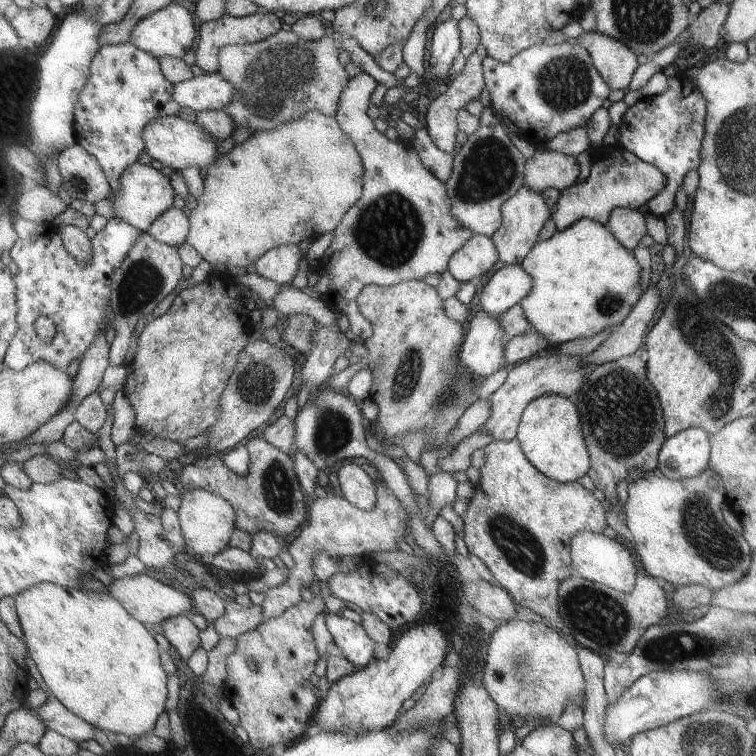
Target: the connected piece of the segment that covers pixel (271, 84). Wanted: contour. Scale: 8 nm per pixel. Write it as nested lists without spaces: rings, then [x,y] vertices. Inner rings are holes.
[[[279,32],[257,44],[227,46],[221,50],[219,74],[235,84],[237,100],[223,110],[233,116],[239,128],[247,126],[255,128],[255,132],[281,128],[283,124],[289,124],[313,110],[335,118],[339,96],[343,96],[351,82],[339,52],[341,48],[333,42],[333,38],[307,42],[295,32]]]

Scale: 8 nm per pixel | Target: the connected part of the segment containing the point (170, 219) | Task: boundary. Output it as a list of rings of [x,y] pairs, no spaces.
[[[171,208],[157,222],[153,222],[153,226],[149,228],[149,234],[157,242],[163,242],[163,244],[169,244],[173,248],[179,248],[179,246],[185,244],[185,240],[189,240],[191,226],[193,224],[189,222],[189,212]]]

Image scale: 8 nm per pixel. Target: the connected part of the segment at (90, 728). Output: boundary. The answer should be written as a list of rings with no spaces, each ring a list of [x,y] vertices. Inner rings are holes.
[[[49,696],[49,702],[39,710],[41,718],[49,724],[49,730],[55,730],[75,742],[89,742],[97,734],[97,726],[85,718],[73,714],[57,696]]]

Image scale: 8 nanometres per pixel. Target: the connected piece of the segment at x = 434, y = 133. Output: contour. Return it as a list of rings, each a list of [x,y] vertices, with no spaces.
[[[473,54],[469,60],[467,60],[467,66],[465,70],[453,78],[449,82],[449,90],[439,96],[435,102],[431,102],[429,106],[429,114],[427,114],[427,130],[433,138],[433,142],[437,144],[437,148],[441,148],[443,152],[455,156],[455,148],[457,148],[457,132],[461,130],[459,126],[459,112],[467,106],[469,100],[479,100],[479,94],[481,90],[485,88],[485,78],[483,78],[483,58],[479,58],[477,54]]]

